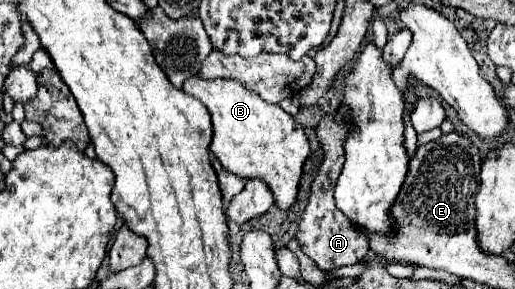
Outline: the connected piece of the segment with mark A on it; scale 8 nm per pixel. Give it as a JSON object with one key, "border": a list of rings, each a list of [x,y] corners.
{"border":[[[325,115],[319,125],[315,127],[317,139],[321,143],[323,149],[323,161],[321,167],[311,183],[311,195],[309,195],[309,203],[303,211],[299,229],[297,229],[297,241],[301,245],[301,251],[315,261],[315,265],[321,271],[333,271],[337,267],[343,265],[355,265],[359,261],[363,261],[363,257],[369,253],[369,239],[365,237],[363,231],[359,231],[349,217],[345,217],[333,201],[333,185],[341,173],[341,165],[345,161],[345,153],[343,153],[343,139],[349,133],[349,129],[353,129],[351,121],[345,121],[343,115]]]}

